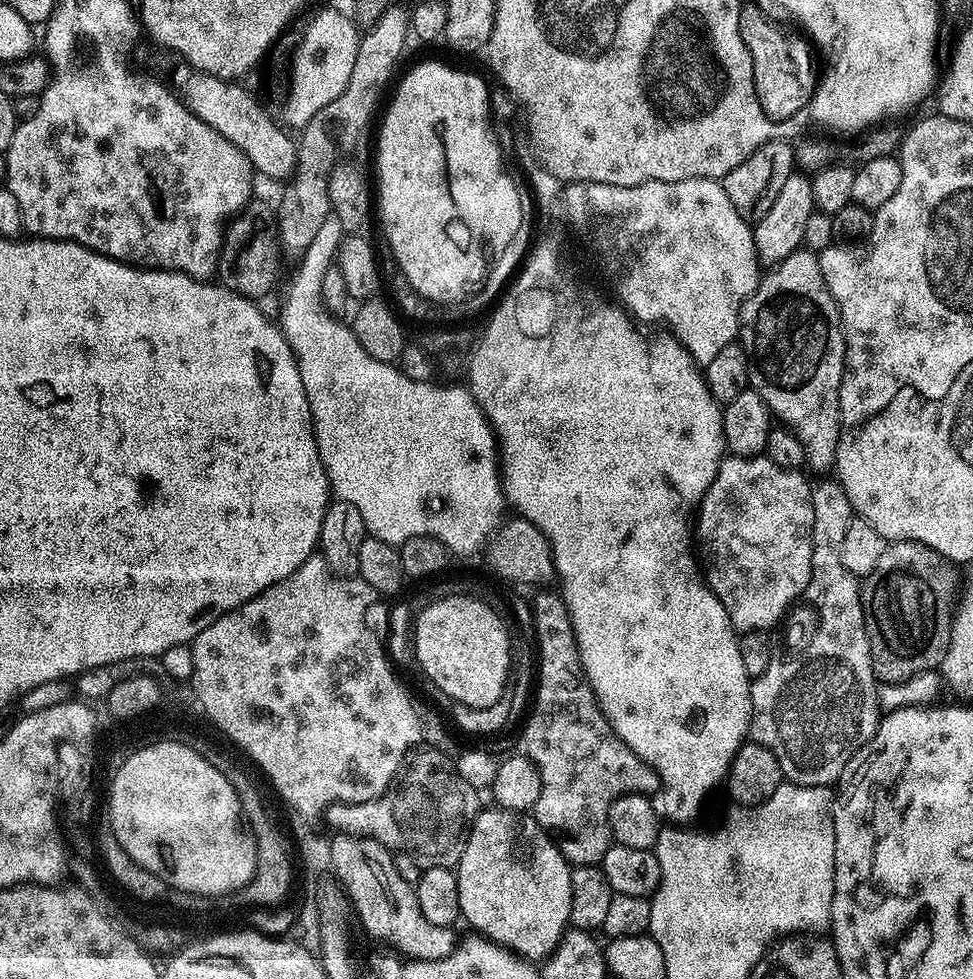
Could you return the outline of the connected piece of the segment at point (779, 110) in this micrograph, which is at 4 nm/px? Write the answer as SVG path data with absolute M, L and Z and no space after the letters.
M743 3L739 12L742 40L750 50L754 65L754 86L762 110L771 120L789 120L797 117L803 107L811 103L818 83L812 70L811 43L803 36L786 33L762 12L761 8Z

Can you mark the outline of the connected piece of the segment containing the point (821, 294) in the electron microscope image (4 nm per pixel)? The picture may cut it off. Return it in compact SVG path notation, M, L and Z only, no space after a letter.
M801 246L797 248L794 254L790 254L790 258L786 258L781 264L775 265L771 269L772 272L761 279L760 284L754 290L754 294L750 294L750 298L740 307L740 334L738 342L743 346L744 352L748 355L748 383L751 391L757 392L762 398L762 402L766 402L766 406L772 411L773 417L789 432L794 434L794 438L798 438L798 442L802 444L802 454L804 455L804 463L810 469L816 472L826 472L828 474L833 471L836 462L836 451L838 450L838 442L840 441L840 383L844 377L844 329L840 322L840 311L836 305L836 300L830 294L830 290L826 286L826 282L822 278L822 270L820 269L820 258L817 253L809 251L808 248Z

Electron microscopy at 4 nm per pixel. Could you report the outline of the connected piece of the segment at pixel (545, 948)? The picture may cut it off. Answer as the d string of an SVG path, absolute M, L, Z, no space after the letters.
M495 806L485 807L476 815L476 821L468 829L468 841L466 850L462 850L462 858L454 869L456 881L458 882L458 902L460 903L460 915L483 939L490 940L500 947L508 949L510 952L523 956L524 959L533 962L543 962L551 956L552 951L560 944L560 938L564 935L570 924L570 880L572 878L572 868L568 859L560 853L560 848L552 840L551 836L541 828L535 815L523 812L511 812L505 808Z

